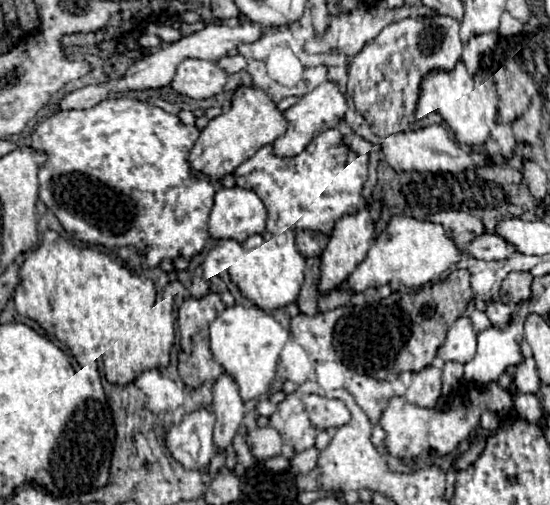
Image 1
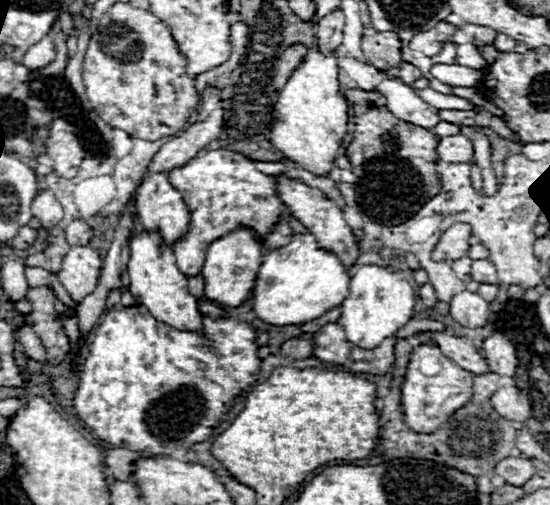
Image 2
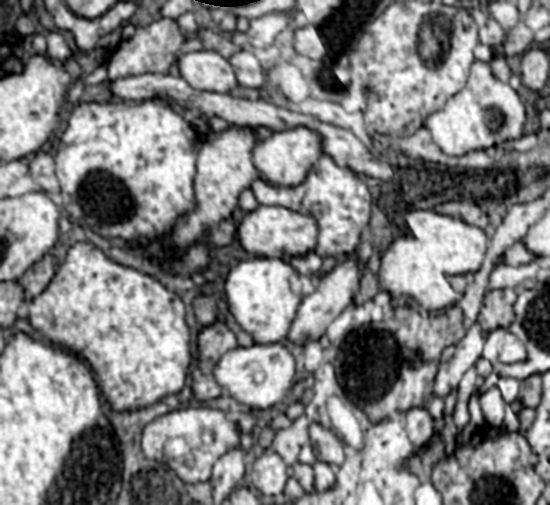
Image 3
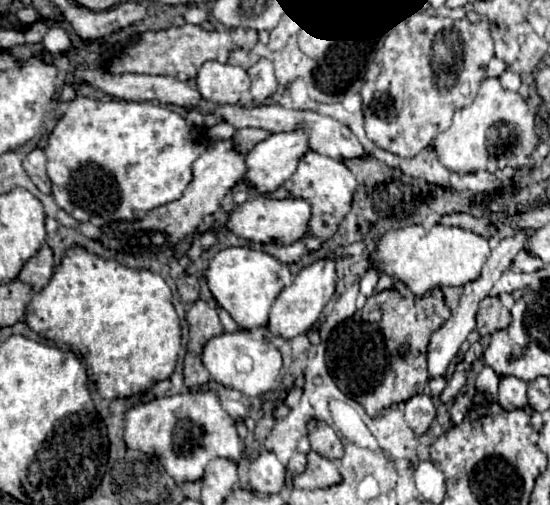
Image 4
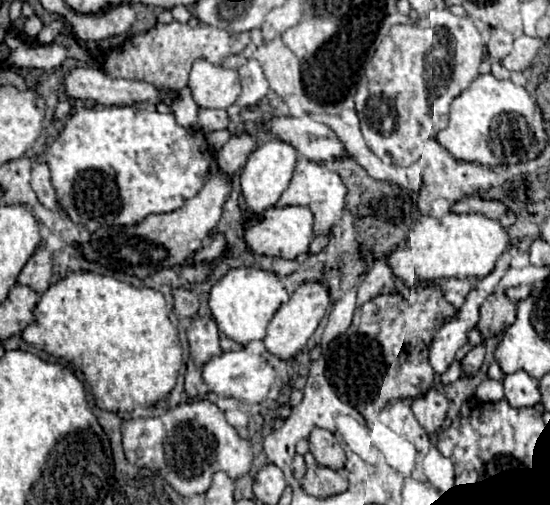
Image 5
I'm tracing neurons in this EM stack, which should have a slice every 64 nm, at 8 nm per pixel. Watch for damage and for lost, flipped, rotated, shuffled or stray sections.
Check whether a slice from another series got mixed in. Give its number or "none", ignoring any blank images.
none

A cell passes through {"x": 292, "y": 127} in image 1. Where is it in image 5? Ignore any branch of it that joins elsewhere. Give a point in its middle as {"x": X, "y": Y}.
{"x": 268, "y": 172}

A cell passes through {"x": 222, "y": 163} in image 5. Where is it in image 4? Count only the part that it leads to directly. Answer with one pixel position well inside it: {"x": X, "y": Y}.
{"x": 246, "y": 138}

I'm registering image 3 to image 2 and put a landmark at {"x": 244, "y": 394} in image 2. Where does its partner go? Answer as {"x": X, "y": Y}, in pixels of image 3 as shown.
{"x": 144, "y": 266}

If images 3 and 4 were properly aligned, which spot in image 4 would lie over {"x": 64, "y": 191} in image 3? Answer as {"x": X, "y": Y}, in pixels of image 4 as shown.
{"x": 52, "y": 184}

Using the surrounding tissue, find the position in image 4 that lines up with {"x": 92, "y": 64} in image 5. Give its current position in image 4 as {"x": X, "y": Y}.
{"x": 94, "y": 57}

